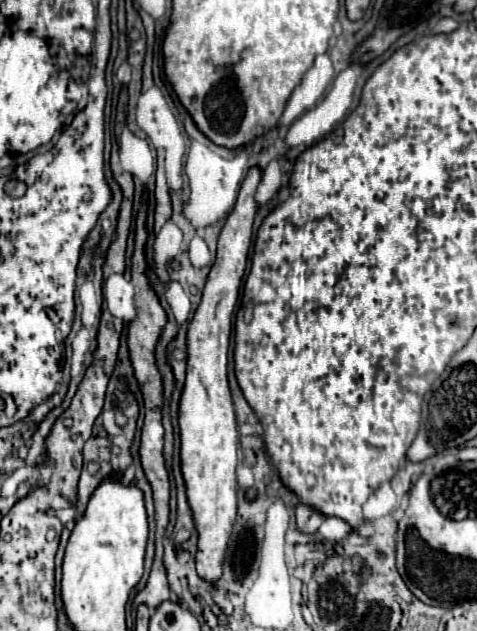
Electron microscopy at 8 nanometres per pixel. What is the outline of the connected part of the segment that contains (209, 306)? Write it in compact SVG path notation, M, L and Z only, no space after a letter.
M250 168L242 182L234 210L218 238L218 254L206 278L202 302L196 308L186 334L186 382L178 406L180 426L180 470L186 484L188 506L194 516L198 532L196 572L204 582L216 584L222 576L222 562L228 548L228 538L236 518L236 464L238 464L238 432L234 404L228 388L228 346L230 346L230 318L238 302L240 282L246 270L248 248L252 238L252 224L256 216L254 194L260 184L262 170Z

